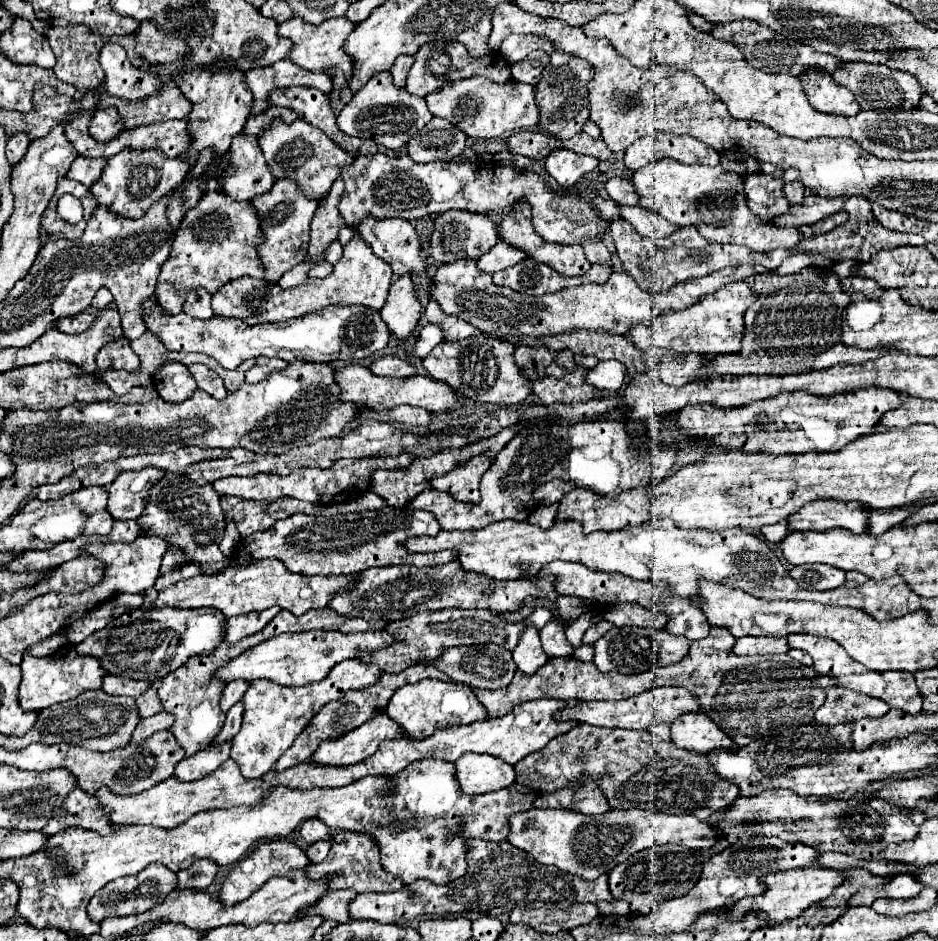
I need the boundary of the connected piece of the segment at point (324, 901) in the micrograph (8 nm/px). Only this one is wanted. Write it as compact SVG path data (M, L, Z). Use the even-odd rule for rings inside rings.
M334 890L324 894L314 906L306 910L306 914L320 914L324 920L334 920L334 922L350 922L350 900L354 900L358 892L354 890Z

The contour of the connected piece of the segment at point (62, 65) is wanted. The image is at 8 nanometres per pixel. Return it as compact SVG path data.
M76 24L76 26L66 26L66 28L52 26L52 28L48 28L48 34L46 34L46 38L50 40L50 48L56 54L54 72L56 72L58 80L76 86L80 92L100 86L104 72L98 62L98 52L106 42L110 42L108 36L98 36L96 32L88 32L88 30L90 28L86 28L86 24Z

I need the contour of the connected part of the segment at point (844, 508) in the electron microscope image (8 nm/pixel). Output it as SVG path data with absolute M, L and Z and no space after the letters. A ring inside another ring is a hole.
M818 500L818 502L810 502L804 508L800 508L796 514L792 514L788 518L790 530L814 530L814 532L824 532L830 528L846 528L854 534L862 534L868 532L868 510L864 506L856 506L852 510L852 504L844 504L844 502L834 502L834 500Z

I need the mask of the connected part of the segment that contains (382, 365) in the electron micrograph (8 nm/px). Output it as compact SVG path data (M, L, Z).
M380 356L370 364L370 370L376 376L396 376L396 378L408 378L416 374L416 366L408 360L396 358L396 356Z

